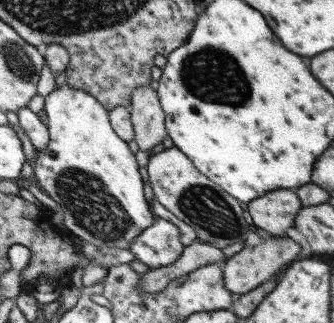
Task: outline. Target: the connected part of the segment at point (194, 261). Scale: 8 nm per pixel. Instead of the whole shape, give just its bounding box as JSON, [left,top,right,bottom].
[142,239,226,293]

